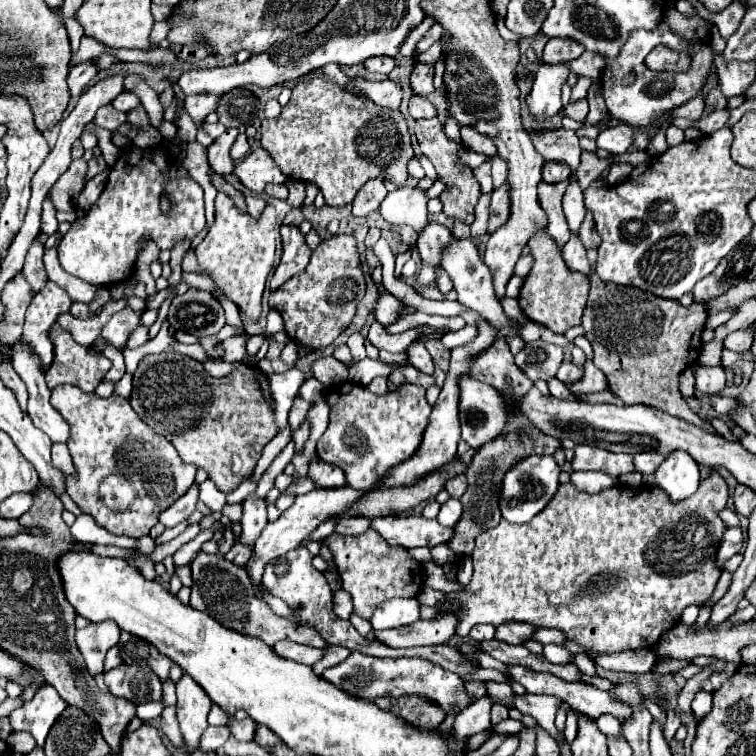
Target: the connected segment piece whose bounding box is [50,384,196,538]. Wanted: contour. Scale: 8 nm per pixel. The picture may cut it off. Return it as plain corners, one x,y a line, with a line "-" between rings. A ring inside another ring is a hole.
64,384
52,390
50,404
70,424
70,438
66,444
76,474
66,476
66,492
82,512
92,514
110,534
132,538
148,536
152,526
158,522
160,512
172,506
194,484
196,466
182,462
176,448
144,424
126,398
98,398
96,394
86,394
76,386
-
108,474
126,476
138,494
136,502
124,512
112,512
98,498
98,484

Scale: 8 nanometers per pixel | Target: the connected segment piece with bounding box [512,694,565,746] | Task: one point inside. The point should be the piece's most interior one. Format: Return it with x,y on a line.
543,709

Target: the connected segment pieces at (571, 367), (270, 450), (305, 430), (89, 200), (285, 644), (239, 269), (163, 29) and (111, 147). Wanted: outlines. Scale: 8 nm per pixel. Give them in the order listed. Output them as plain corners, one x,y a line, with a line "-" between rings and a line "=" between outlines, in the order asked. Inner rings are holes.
562,362
560,368
558,368
556,378
558,378
560,382
576,382
576,378
580,378
582,372
584,372
584,370
582,370
580,366
576,366
574,362
=
288,426
282,430
282,432
278,432
268,444
266,444
266,448
262,450
262,458
260,458
260,462
256,464
256,468
254,468
254,472
252,472
252,480
260,480
260,476
264,474
264,470
272,464
272,460
278,456
278,452
288,444
288,438
290,438
290,430
288,430
=
302,422
302,426
296,430
296,434
292,436
294,440
294,448
296,448
296,454
302,454
304,452
304,446
308,442
308,436
310,436
310,428
308,428
308,422
=
109,170
97,174
87,182
84,190
80,193
77,200
77,207
86,207
87,210
98,200
105,188
=
288,640
276,642
276,644
274,644
274,652
276,652
276,654
282,654
282,658
290,658
290,660
296,660
296,662
309,666
312,666
323,656
322,649
302,646
302,644
288,642
=
218,192
216,196
216,220
210,226
206,238
196,246
196,258
204,274
214,282
216,292
232,300
248,320
256,322
262,314
262,292
268,274
274,266
276,248
276,226
278,216
272,204
266,204
260,218
252,218
242,212
228,194
=
156,22
152,26
152,32
150,32
150,42
154,46
158,46
166,38
166,34
168,34
168,22
=
89,122
84,126
84,130
92,131
100,141
101,155
109,166
113,166
120,156
120,150
111,141
109,130
96,126

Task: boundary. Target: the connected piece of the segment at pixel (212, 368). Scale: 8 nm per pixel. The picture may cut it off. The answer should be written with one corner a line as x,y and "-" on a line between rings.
240,360
240,362
220,362
220,364
216,364
216,362
200,362
200,364
202,364
202,368
208,370
208,374
212,374
212,376
230,374
230,372
234,370
234,366
256,366
256,364
244,362
244,360

